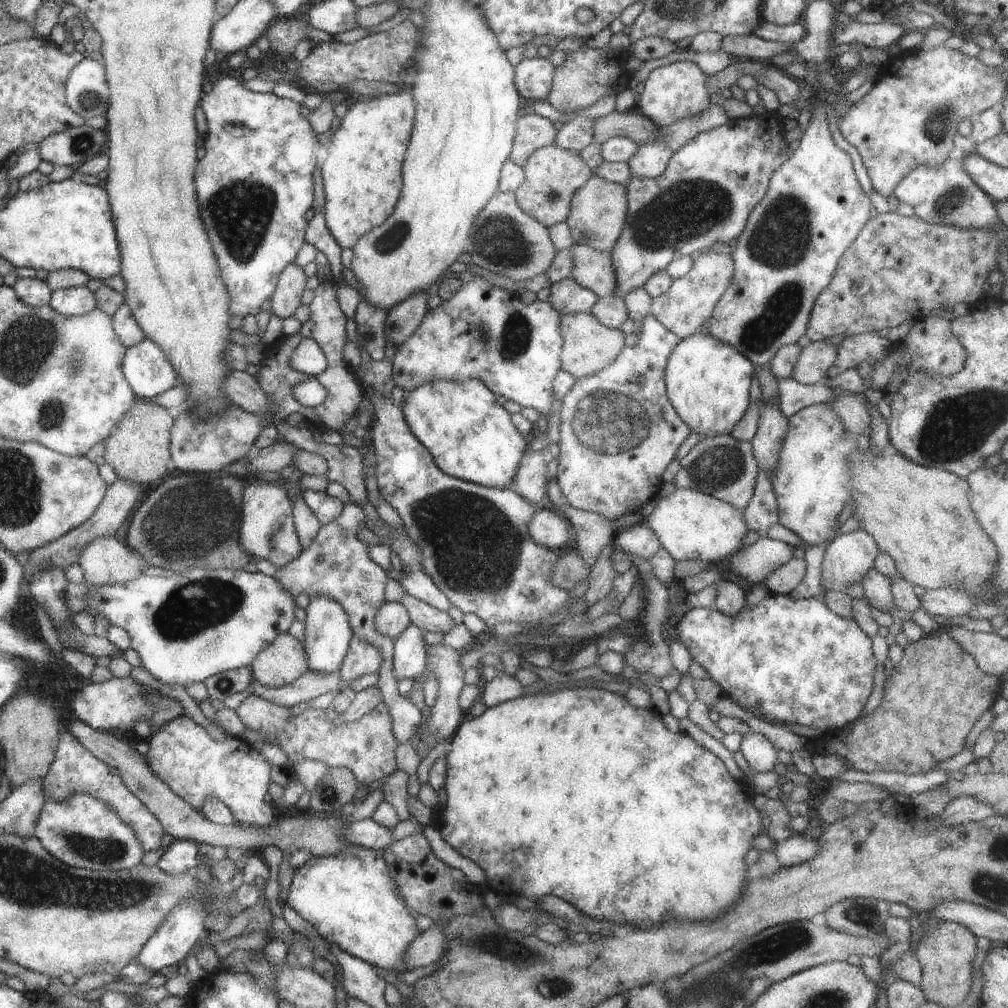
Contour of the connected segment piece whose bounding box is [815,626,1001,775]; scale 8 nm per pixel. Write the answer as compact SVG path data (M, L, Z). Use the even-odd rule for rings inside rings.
M940 626L916 642L907 642L901 660L897 662L891 676L884 681L883 695L878 706L864 718L860 716L843 729L823 734L816 744L821 754L837 754L847 760L851 769L861 772L900 772L914 775L935 768L938 762L948 760L964 748L965 737L973 723L989 710L998 697L1001 678L984 673L961 647Z

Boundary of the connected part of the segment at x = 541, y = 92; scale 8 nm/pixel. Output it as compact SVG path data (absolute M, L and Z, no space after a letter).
M537 56L521 59L513 70L514 87L523 102L543 101L551 88L553 64L548 59Z

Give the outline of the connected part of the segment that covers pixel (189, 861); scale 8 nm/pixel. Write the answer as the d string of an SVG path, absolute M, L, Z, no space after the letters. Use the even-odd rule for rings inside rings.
M177 839L169 847L163 849L155 865L170 875L194 870L198 845L192 840Z

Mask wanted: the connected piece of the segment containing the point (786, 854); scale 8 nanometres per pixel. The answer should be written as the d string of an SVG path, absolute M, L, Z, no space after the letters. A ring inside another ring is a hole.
M801 833L776 842L772 853L778 858L782 867L790 867L809 860L819 851L819 843Z

